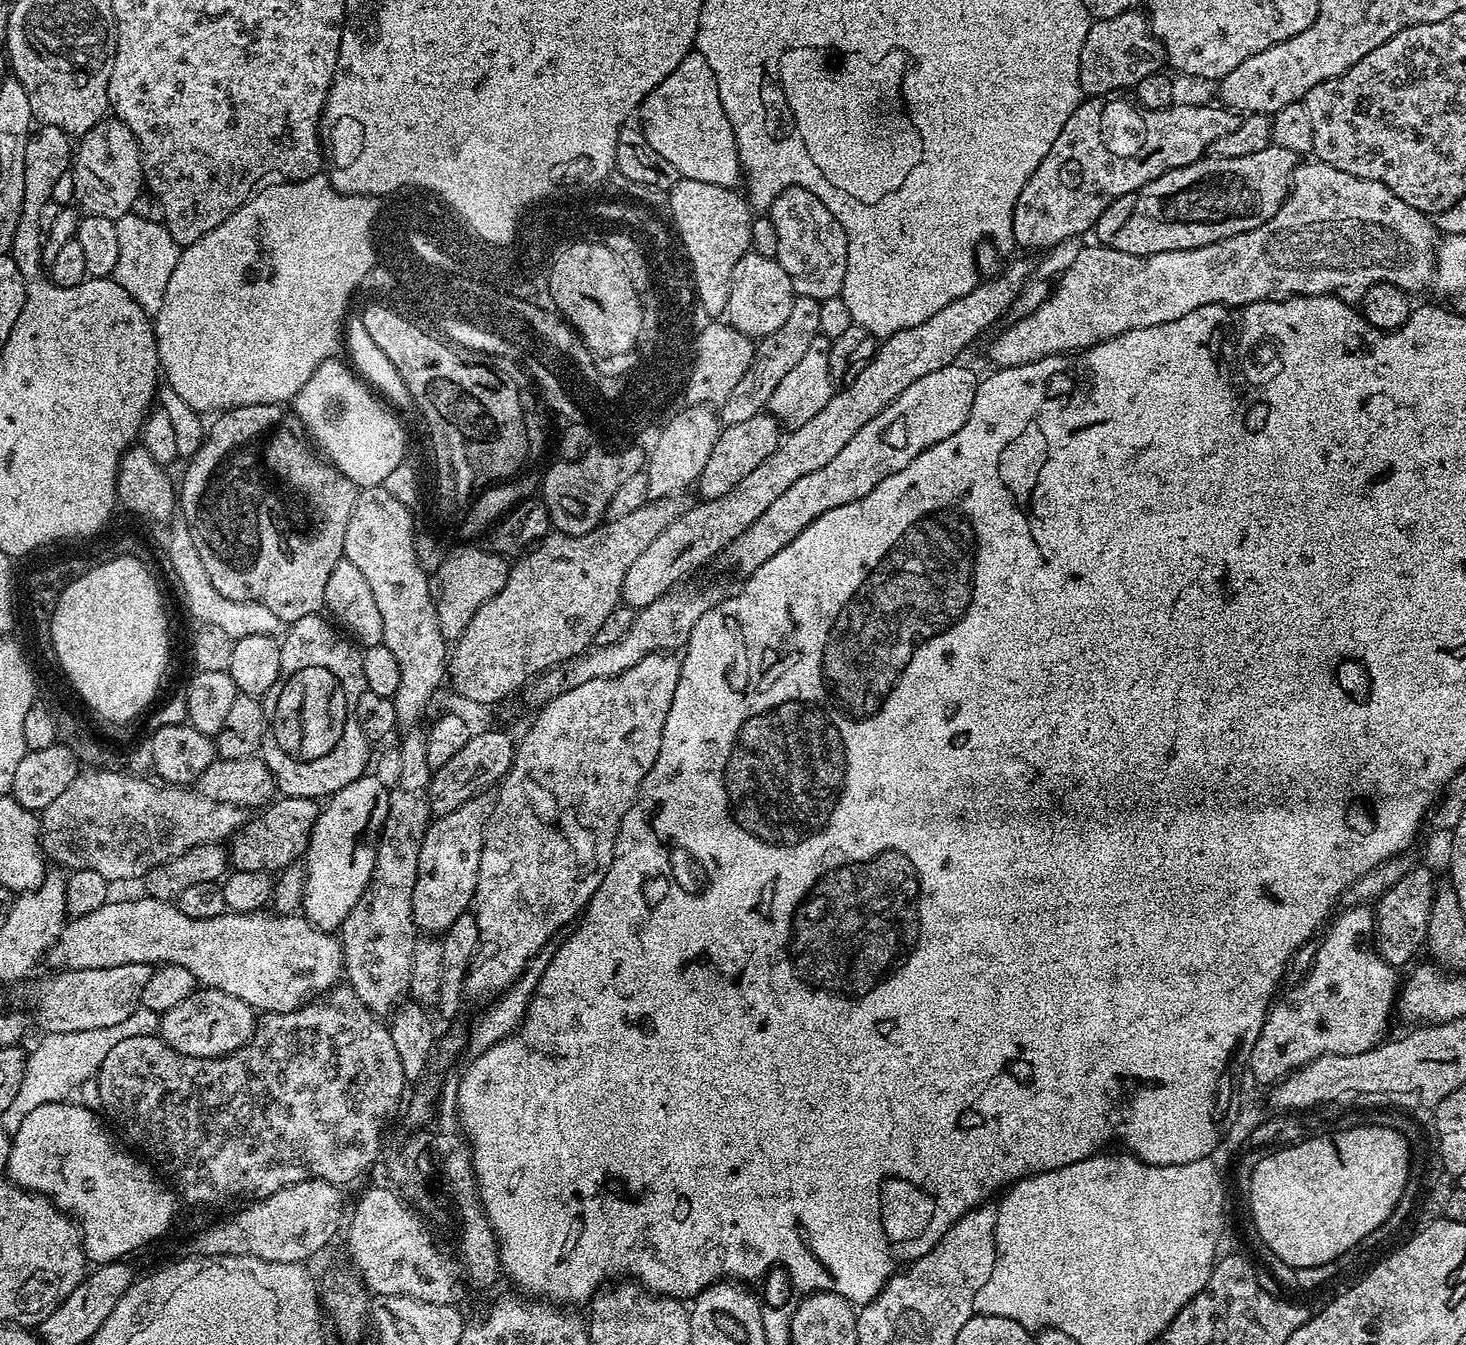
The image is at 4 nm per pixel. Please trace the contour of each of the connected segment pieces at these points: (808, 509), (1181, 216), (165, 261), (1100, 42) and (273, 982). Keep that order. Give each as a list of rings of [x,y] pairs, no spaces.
[[[953,362],[942,370],[934,370],[934,374],[926,374],[926,378],[918,378],[914,386],[906,386],[906,390],[902,390],[902,394],[898,394],[898,398],[894,398],[894,402],[890,402],[886,410],[870,418],[870,422],[866,422],[866,426],[862,426],[862,430],[858,430],[858,434],[854,434],[854,438],[850,438],[850,442],[846,442],[841,452],[832,461],[826,462],[822,470],[814,470],[814,474],[805,474],[803,478],[798,478],[798,482],[794,482],[790,490],[781,494],[763,512],[762,518],[758,518],[754,526],[742,530],[742,534],[738,534],[738,538],[734,538],[734,542],[730,542],[730,546],[724,549],[722,560],[725,560],[734,571],[741,572],[741,577],[750,577],[754,574],[754,570],[758,570],[758,566],[762,566],[762,562],[770,562],[770,558],[774,558],[778,550],[794,542],[794,538],[802,534],[802,530],[806,530],[810,522],[826,514],[826,510],[834,510],[838,506],[846,506],[850,502],[858,502],[866,498],[866,494],[870,494],[870,490],[874,490],[878,482],[910,466],[910,462],[914,462],[914,458],[918,458],[922,450],[930,450],[930,446],[942,442],[942,438],[950,438],[950,434],[962,430],[966,418],[970,418],[970,406],[974,406],[977,383],[978,376],[975,376],[970,369],[963,368],[960,362]]]
[[[1269,146],[1266,150],[1258,150],[1258,154],[1246,154],[1246,158],[1205,158],[1194,161],[1190,166],[1170,170],[1136,193],[1134,211],[1122,230],[1114,234],[1111,247],[1122,250],[1122,254],[1135,256],[1166,254],[1170,250],[1194,250],[1254,230],[1270,222],[1270,218],[1274,218],[1284,205],[1297,163],[1297,153]]]
[[[133,212],[116,220],[118,237],[118,261],[112,275],[116,284],[124,290],[149,314],[159,313],[164,304],[166,284],[177,265],[180,246],[173,240],[168,228],[156,221],[150,221]]]
[[[1136,11],[1089,23],[1086,42],[1082,42],[1080,51],[1080,90],[1085,97],[1116,94],[1124,90],[1120,88],[1135,89],[1146,74],[1161,71],[1166,60],[1164,46],[1152,35],[1147,15]]]
[[[225,910],[216,918],[186,918],[186,914],[171,911],[164,916],[163,963],[186,966],[186,970],[194,974],[197,985],[234,994],[234,998],[242,998],[242,1002],[246,1002],[253,1010],[259,1010],[261,1013],[293,1012],[341,983],[344,953],[339,939],[331,932],[313,928],[303,915],[273,914],[268,910]]]

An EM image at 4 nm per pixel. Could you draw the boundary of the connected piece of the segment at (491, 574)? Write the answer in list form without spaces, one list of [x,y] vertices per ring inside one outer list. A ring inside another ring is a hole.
[[[487,547],[480,548],[456,548],[447,553],[442,566],[434,573],[434,583],[431,585],[432,600],[436,604],[438,614],[438,630],[442,630],[442,638],[445,642],[455,642],[470,626],[474,614],[502,586],[506,586],[506,578],[510,564],[503,556],[496,552],[489,552]]]

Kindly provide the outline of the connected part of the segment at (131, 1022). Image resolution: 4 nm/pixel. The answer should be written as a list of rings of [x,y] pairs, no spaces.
[[[136,1008],[125,1020],[117,1025],[100,1030],[78,1032],[49,1032],[42,1036],[36,1048],[27,1055],[24,1065],[21,1095],[12,1103],[15,1113],[25,1113],[46,1104],[61,1103],[69,1099],[86,1081],[93,1079],[100,1071],[101,1064],[110,1054],[112,1047],[129,1038],[155,1035],[160,1029],[159,1013],[149,1008]]]

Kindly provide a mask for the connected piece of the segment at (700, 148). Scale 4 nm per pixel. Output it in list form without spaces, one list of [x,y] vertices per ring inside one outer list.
[[[691,51],[654,90],[650,90],[638,109],[639,127],[646,142],[678,170],[685,180],[714,182],[714,186],[736,188],[742,180],[742,165],[730,118],[722,108],[718,82],[710,62],[701,52]]]

